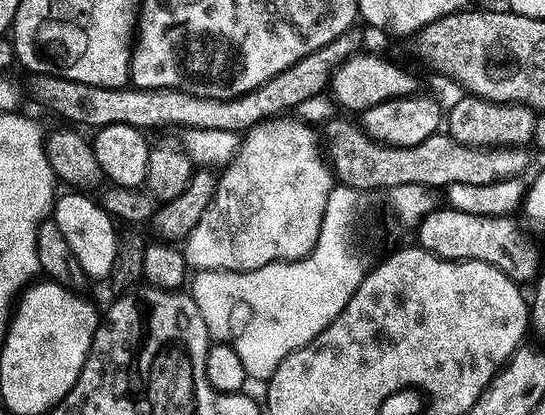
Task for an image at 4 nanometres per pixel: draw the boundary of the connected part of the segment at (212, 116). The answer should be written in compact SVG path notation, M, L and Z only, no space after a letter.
M349 30L339 40L305 57L295 68L281 73L255 93L227 102L197 98L177 90L99 89L97 86L67 81L56 75L34 75L29 90L41 105L51 107L57 115L71 122L70 125L81 124L91 130L105 129L109 126L129 126L140 130L181 126L180 128L184 129L223 130L243 134L256 129L264 122L286 115L283 114L285 112L293 112L303 102L326 93L336 70L364 51L365 36L359 30Z

